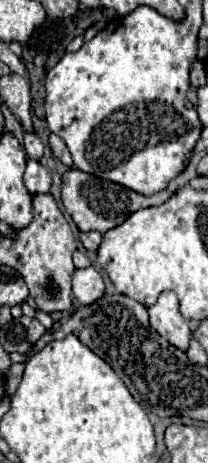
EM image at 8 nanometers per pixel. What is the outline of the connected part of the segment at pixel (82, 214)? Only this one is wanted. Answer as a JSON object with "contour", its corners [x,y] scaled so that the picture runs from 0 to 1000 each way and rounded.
{"contour":[[[361,363],[303,376],[293,432],[303,432],[303,445],[313,445],[322,462],[351,471],[351,479],[370,484],[370,492],[389,501],[466,497],[466,501],[505,505],[514,497],[543,497],[563,488],[582,488],[668,449],[764,445],[803,428],[813,428],[813,415],[793,415],[793,410],[774,410],[755,419],[726,419],[726,423],[697,423],[697,419],[639,415],[639,410],[620,410],[601,402],[572,402],[553,393],[514,393],[514,389],[486,389],[466,380],[418,376],[418,371],[380,371]]]}

